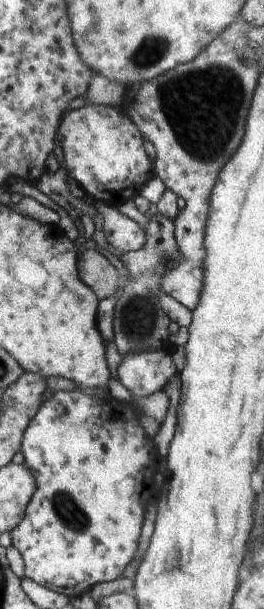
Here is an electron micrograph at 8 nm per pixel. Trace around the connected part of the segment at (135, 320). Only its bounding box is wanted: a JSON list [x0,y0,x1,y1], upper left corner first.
[112,212,183,359]

